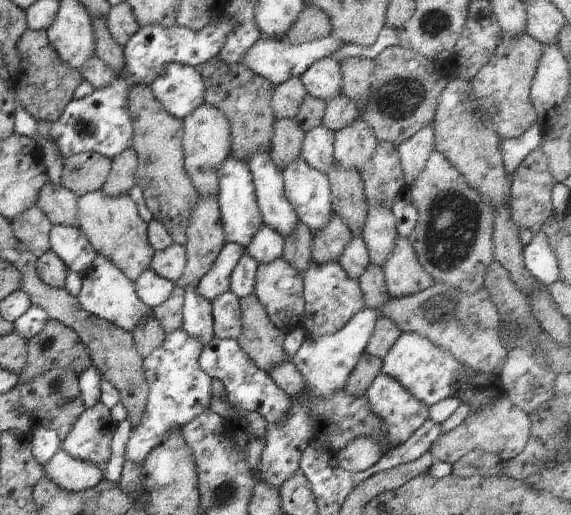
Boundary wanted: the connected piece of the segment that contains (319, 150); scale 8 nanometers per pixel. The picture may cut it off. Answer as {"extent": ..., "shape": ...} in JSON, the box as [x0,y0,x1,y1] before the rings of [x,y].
{"extent":[300,124,335,175],"shape":[[[324,124],[308,130],[302,142],[300,157],[319,172],[328,175],[330,166],[335,163],[334,138],[335,133],[330,128],[326,128]]]}

